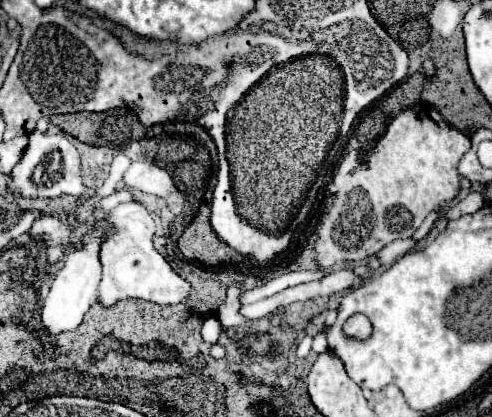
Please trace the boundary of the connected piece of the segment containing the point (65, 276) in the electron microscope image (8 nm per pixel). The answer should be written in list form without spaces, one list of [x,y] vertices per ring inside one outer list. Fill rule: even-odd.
[[[97,221],[93,229],[81,239],[81,247],[71,251],[65,259],[65,265],[55,273],[51,291],[47,293],[41,305],[41,325],[45,333],[59,335],[65,331],[73,331],[75,327],[79,327],[89,307],[97,301],[97,285],[99,285],[99,273],[101,273],[99,245],[103,241],[103,227],[105,227],[105,221]]]

